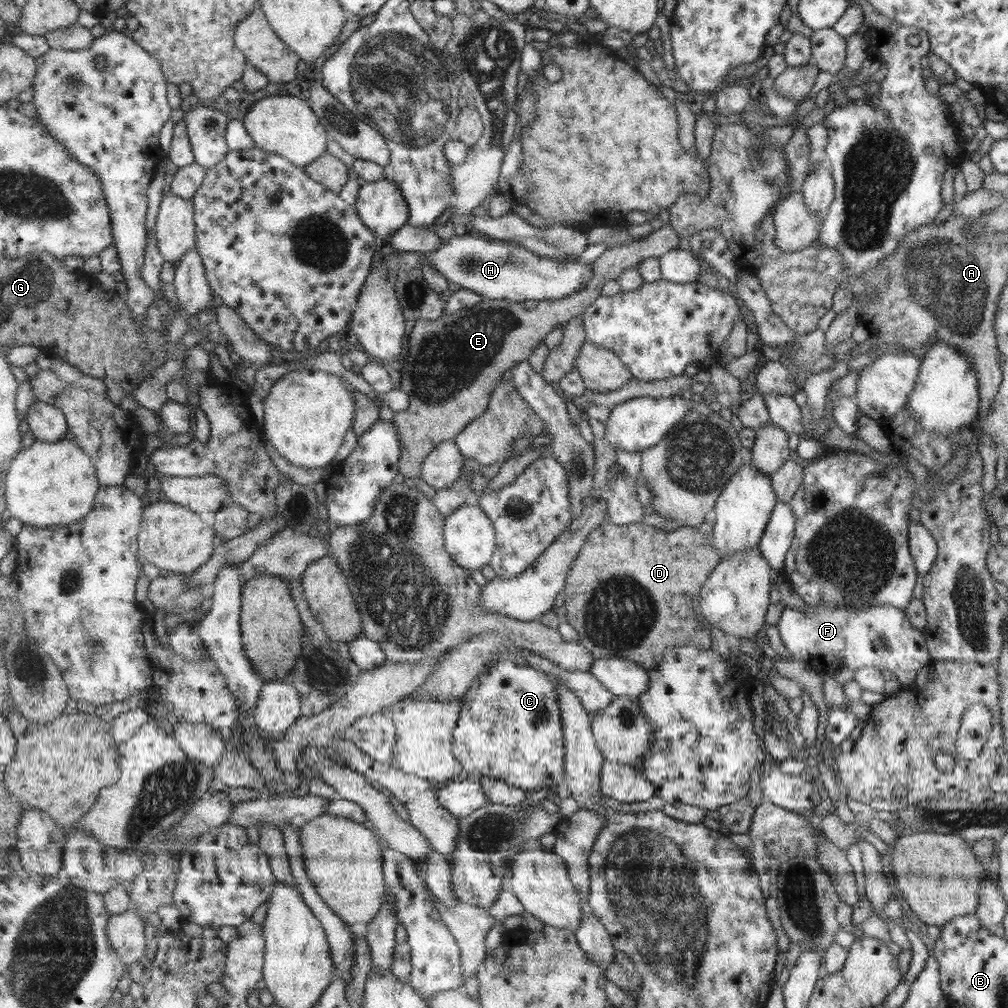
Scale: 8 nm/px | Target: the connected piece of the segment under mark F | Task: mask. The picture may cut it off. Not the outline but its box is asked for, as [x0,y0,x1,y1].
[774,604,932,685]

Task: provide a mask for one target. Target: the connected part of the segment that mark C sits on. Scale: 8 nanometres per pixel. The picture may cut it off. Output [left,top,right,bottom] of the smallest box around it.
[454,658,567,792]

